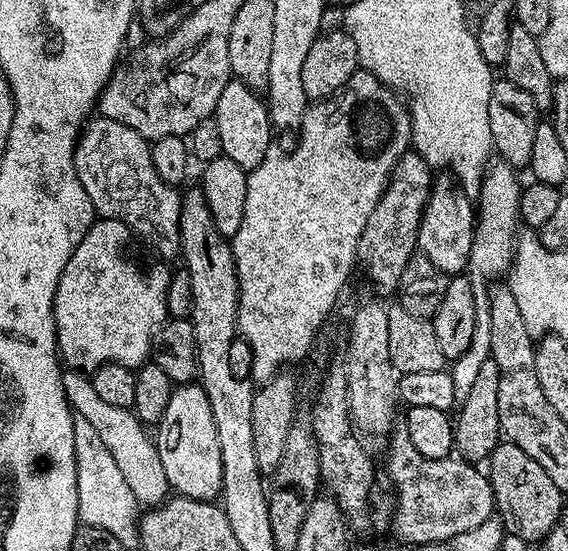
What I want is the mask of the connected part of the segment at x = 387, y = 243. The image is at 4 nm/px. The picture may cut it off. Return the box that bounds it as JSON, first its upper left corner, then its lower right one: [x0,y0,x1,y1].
[357,150,431,293]

